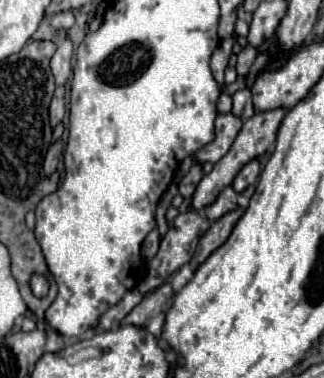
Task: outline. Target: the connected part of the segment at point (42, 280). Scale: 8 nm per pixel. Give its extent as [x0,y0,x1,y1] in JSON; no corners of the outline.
[31,274,49,298]

